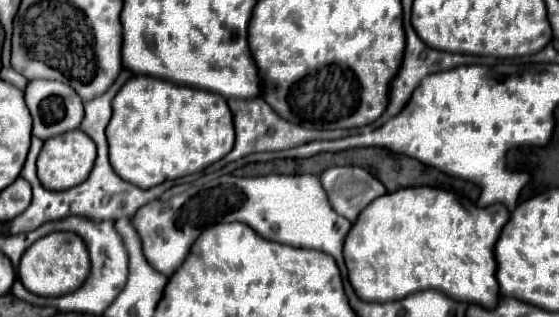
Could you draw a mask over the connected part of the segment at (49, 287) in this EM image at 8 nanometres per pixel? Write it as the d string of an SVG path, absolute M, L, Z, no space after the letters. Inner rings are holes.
M55 232L47 234L45 238L39 238L23 256L19 262L19 280L25 284L25 288L37 296L63 296L69 292L75 292L87 278L91 268L89 252L85 242L73 234L73 232Z

